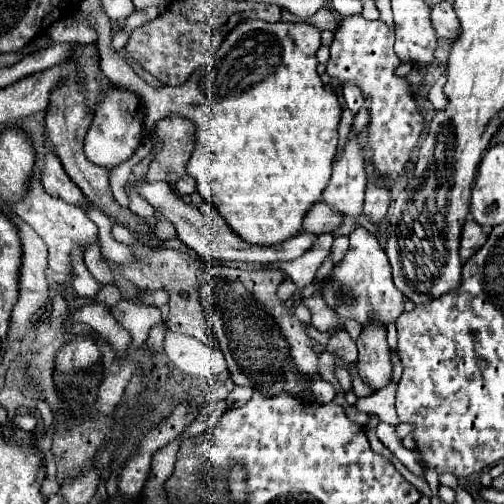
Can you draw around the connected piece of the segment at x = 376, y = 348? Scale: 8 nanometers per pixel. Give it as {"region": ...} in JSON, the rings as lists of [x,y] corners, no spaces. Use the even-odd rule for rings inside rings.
{"region":[[[367,325],[359,339],[359,359],[357,359],[357,371],[359,377],[373,389],[379,391],[389,385],[391,381],[391,351],[385,337],[385,327],[381,325]]]}

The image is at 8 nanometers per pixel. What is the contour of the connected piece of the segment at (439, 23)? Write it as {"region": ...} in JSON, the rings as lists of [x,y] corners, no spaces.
{"region":[[[441,1],[431,9],[431,21],[439,37],[449,39],[453,43],[453,37],[457,37],[457,15],[453,11],[453,5],[449,1]]]}

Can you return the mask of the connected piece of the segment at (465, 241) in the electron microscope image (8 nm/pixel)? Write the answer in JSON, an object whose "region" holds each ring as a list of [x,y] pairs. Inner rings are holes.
{"region":[[[467,221],[463,227],[463,235],[461,235],[461,261],[467,261],[473,253],[477,253],[477,249],[481,249],[481,245],[485,245],[487,241],[487,231],[477,225],[475,221]]]}

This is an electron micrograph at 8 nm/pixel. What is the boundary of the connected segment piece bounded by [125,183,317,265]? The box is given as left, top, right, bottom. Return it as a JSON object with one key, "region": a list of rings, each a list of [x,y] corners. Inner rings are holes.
{"region":[[[127,183],[125,187],[135,189],[135,193],[139,193],[139,197],[143,197],[147,203],[151,203],[169,223],[175,225],[179,239],[195,249],[205,261],[213,261],[213,259],[237,259],[237,261],[251,261],[251,263],[261,263],[261,265],[269,265],[269,263],[277,263],[277,261],[293,261],[297,257],[301,257],[305,251],[309,251],[315,245],[317,235],[309,235],[309,233],[301,233],[297,237],[291,237],[289,241],[281,243],[281,245],[273,245],[273,247],[259,247],[259,245],[249,245],[245,241],[241,241],[241,237],[237,237],[227,223],[223,221],[223,217],[217,213],[215,205],[205,205],[205,207],[195,207],[193,203],[187,203],[183,199],[179,199],[173,191],[169,191],[167,183]]]}

